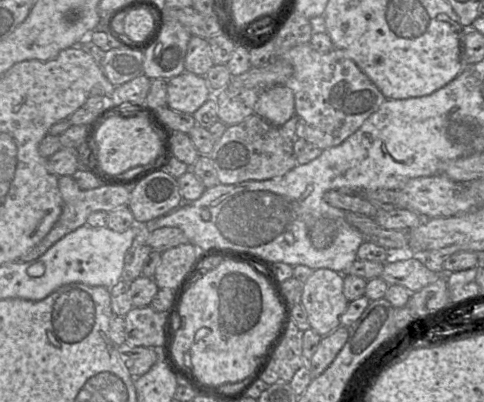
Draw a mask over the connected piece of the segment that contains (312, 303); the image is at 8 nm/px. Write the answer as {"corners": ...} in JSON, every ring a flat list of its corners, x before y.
{"corners":[[330,269,313,271,303,284,301,302,310,328,326,336,340,326,340,317,348,307,344,296,344,276]]}

